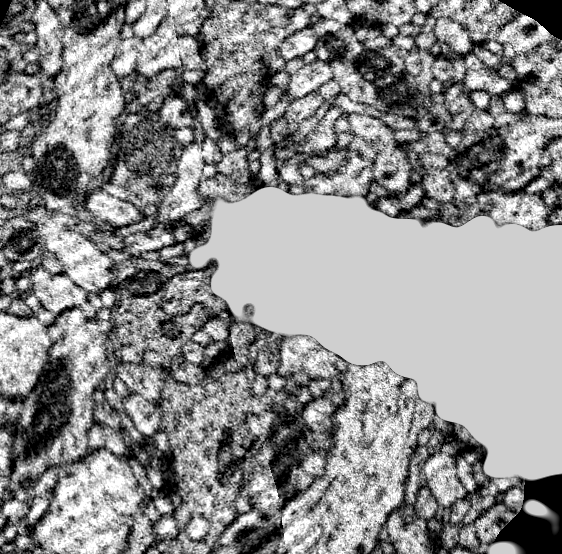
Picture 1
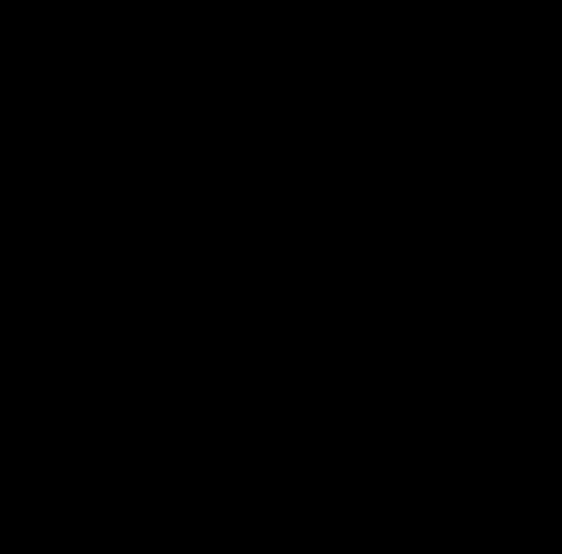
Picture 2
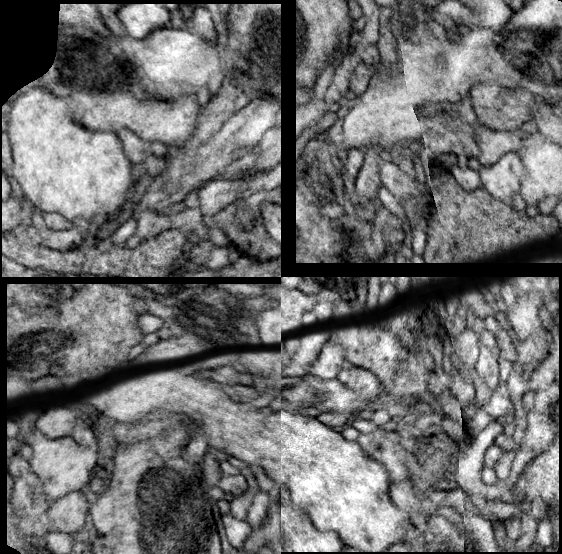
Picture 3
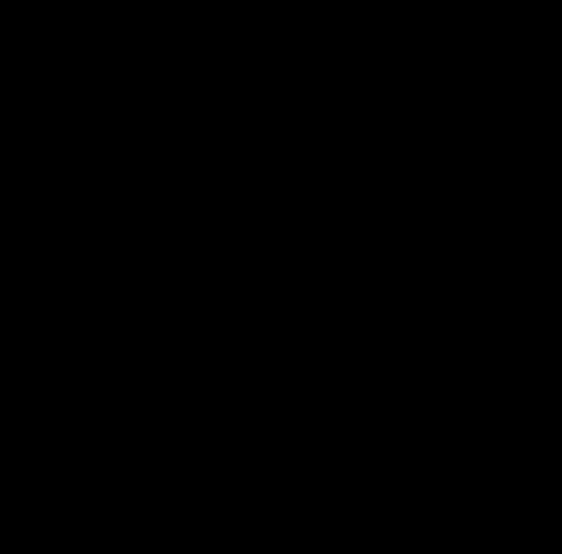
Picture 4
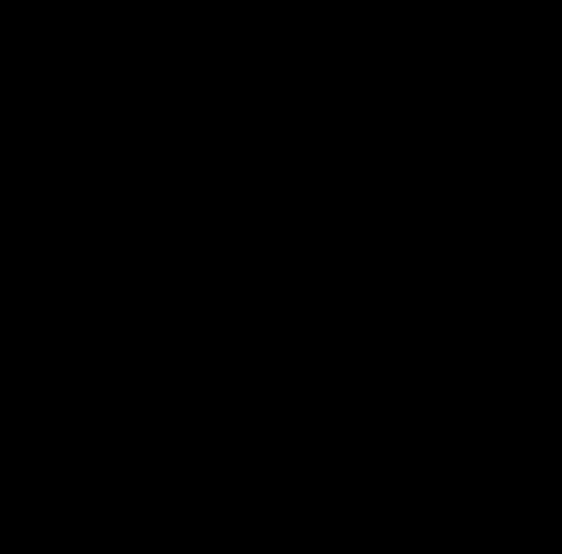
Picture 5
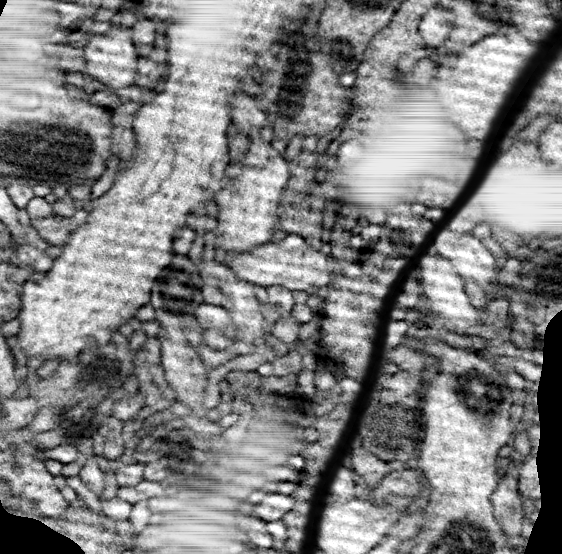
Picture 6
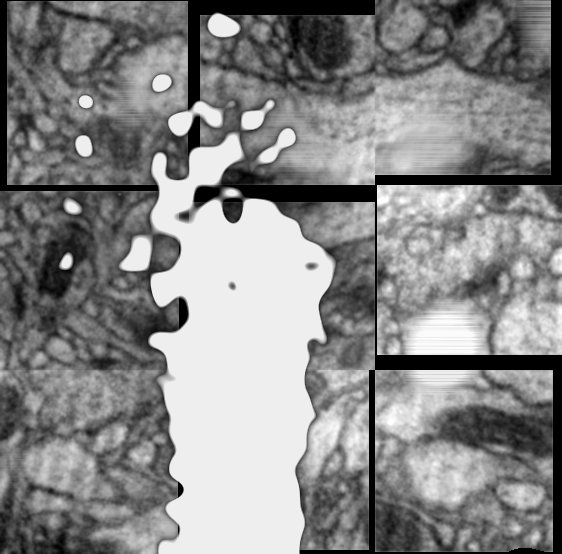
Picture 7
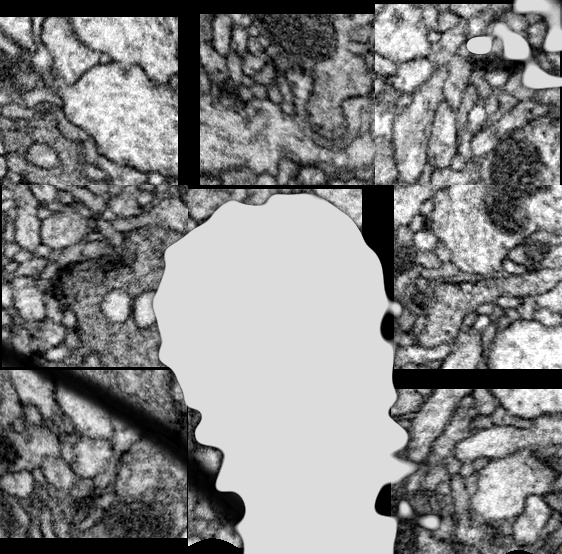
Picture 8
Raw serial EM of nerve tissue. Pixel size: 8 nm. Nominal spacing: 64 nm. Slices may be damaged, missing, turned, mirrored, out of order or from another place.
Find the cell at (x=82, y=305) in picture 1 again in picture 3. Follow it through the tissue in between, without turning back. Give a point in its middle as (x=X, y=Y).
(x=245, y=126)

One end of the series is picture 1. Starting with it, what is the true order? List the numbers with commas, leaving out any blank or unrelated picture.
1, 7, 6, 3, 8

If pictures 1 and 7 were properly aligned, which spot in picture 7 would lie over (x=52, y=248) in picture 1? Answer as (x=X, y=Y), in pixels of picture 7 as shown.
(x=317, y=472)

